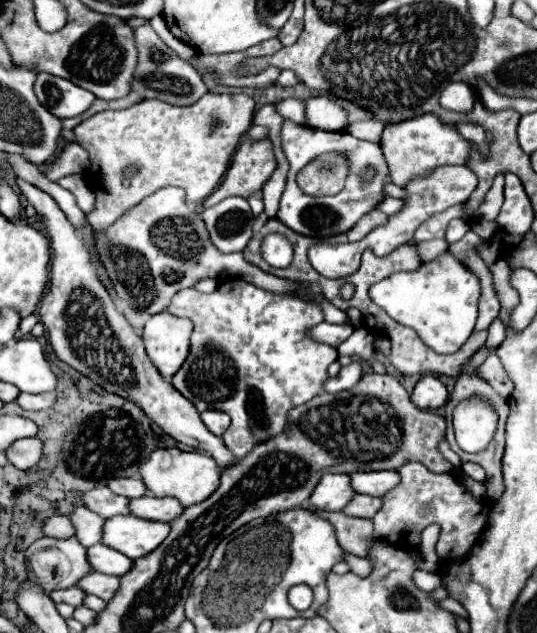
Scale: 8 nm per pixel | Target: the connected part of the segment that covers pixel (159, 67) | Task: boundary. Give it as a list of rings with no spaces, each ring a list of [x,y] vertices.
[[[148,21],[144,25],[140,25],[138,29],[134,29],[134,39],[136,39],[136,49],[138,49],[138,65],[136,65],[136,71],[132,77],[132,93],[128,93],[124,99],[114,99],[114,101],[96,99],[96,103],[92,103],[92,107],[88,111],[84,111],[84,115],[78,115],[76,119],[66,119],[64,129],[74,129],[78,123],[82,123],[84,119],[92,117],[98,111],[126,109],[126,107],[130,107],[142,99],[150,99],[150,97],[172,103],[172,105],[192,105],[208,91],[202,77],[198,75],[198,71],[192,65],[188,65],[186,61],[182,61],[170,47],[166,47],[166,43],[154,33],[154,29],[150,27]]]

